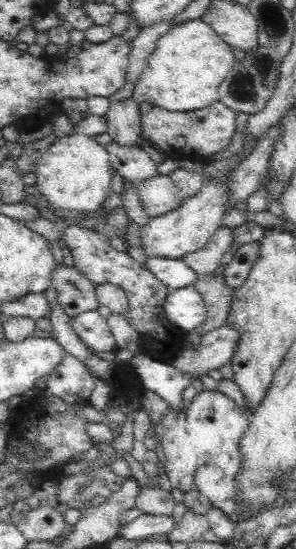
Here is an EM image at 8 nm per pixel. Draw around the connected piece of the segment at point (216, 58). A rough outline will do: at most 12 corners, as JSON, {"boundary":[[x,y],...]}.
{"boundary":[[201,19],[157,42],[132,99],[189,112],[236,63]]}

